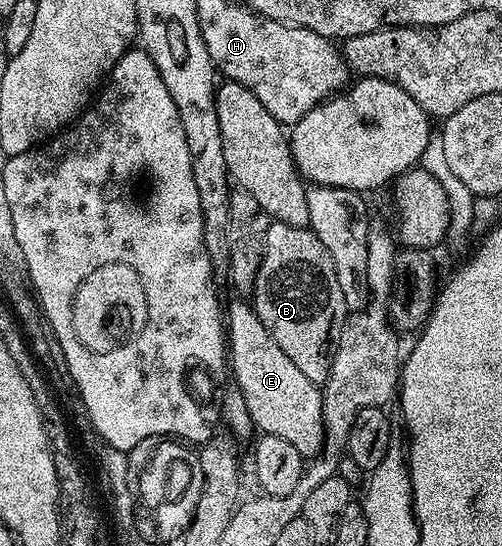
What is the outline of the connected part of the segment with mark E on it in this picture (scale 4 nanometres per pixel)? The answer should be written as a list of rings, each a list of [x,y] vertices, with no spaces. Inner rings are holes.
[[[234,297],[230,304],[224,307],[224,326],[228,344],[228,371],[236,382],[237,391],[244,397],[244,405],[248,405],[248,413],[252,417],[255,428],[261,434],[284,437],[304,457],[313,457],[323,450],[325,425],[322,424],[322,393],[319,384],[308,381],[304,372],[290,360],[272,341],[272,333],[264,329],[264,321],[254,312],[253,306],[245,298]]]

